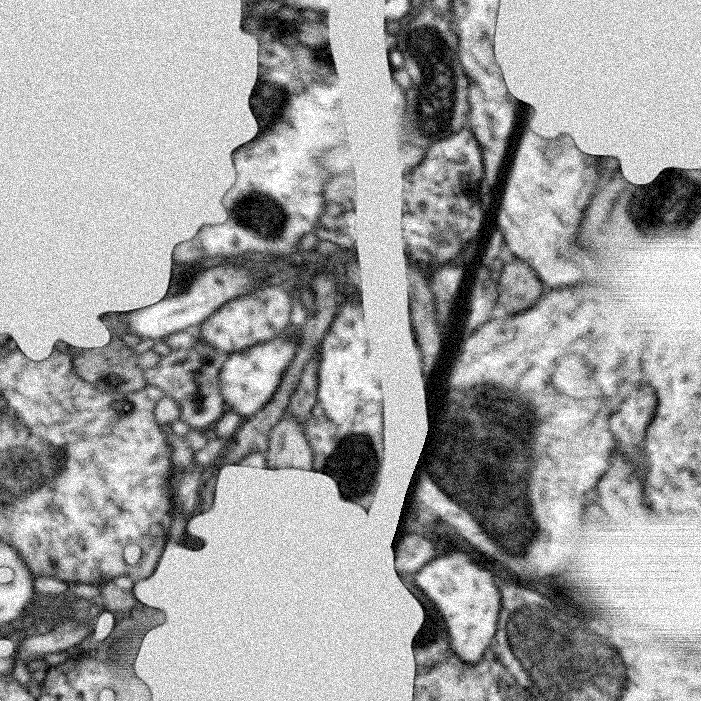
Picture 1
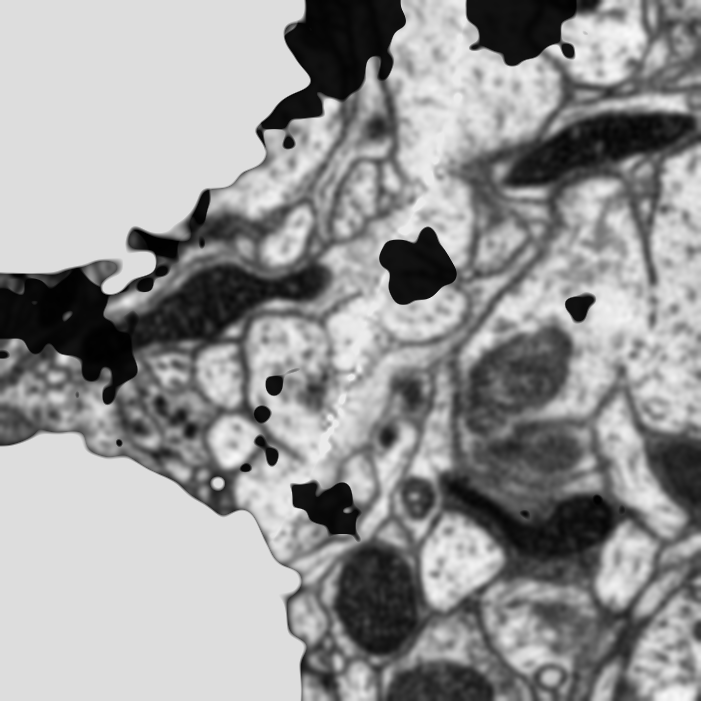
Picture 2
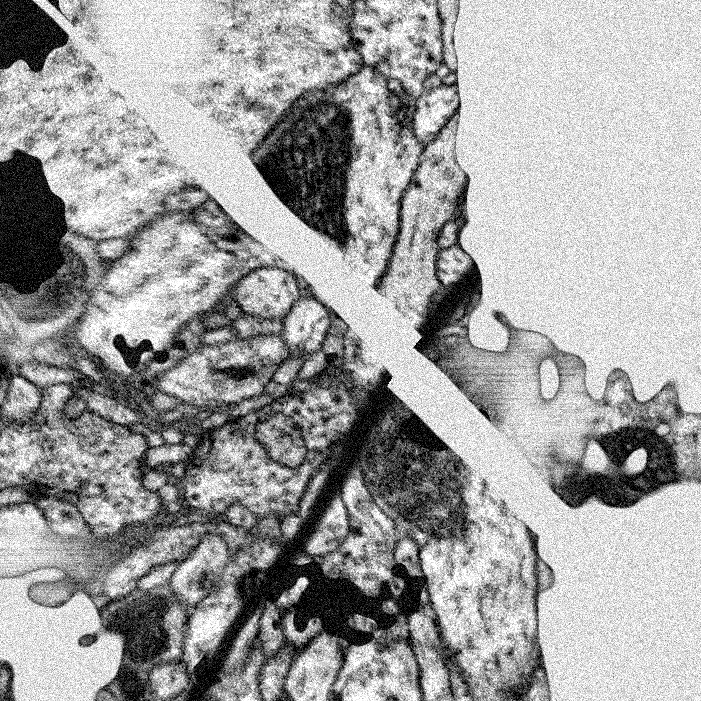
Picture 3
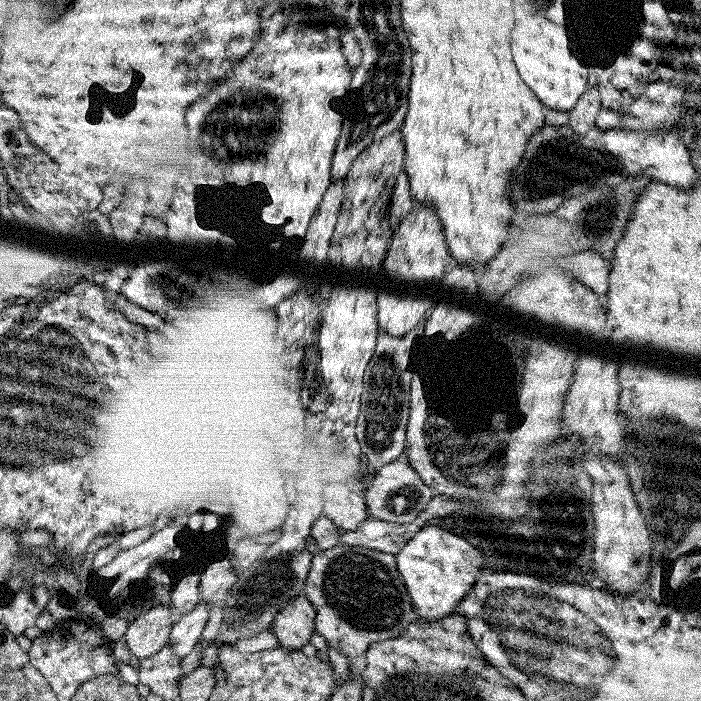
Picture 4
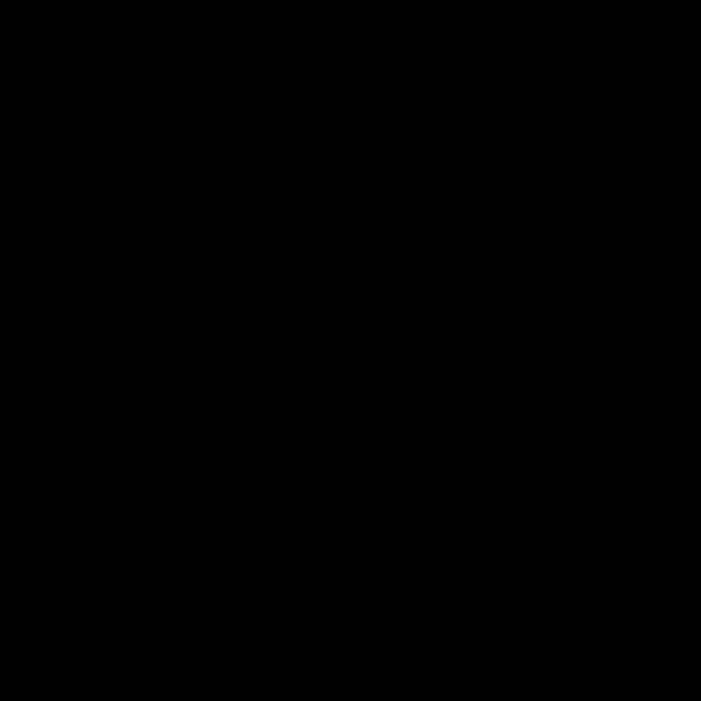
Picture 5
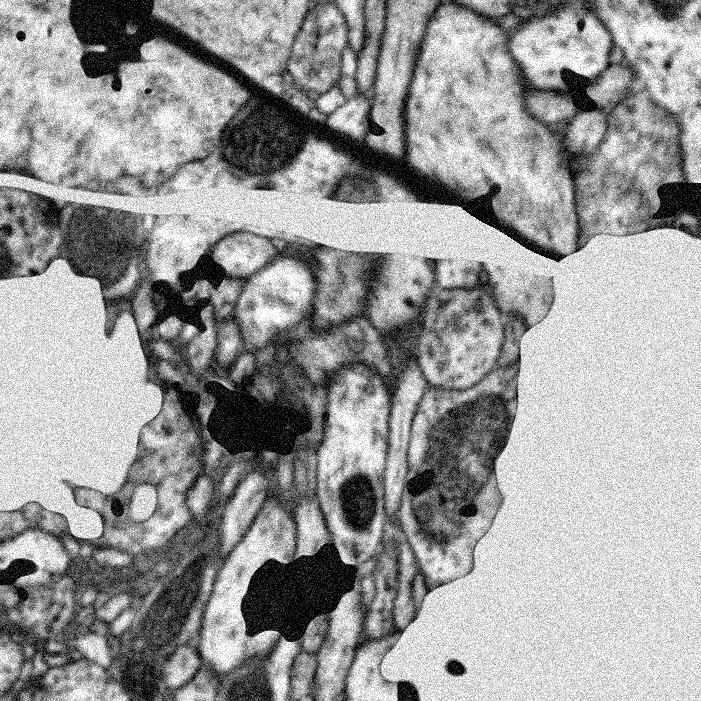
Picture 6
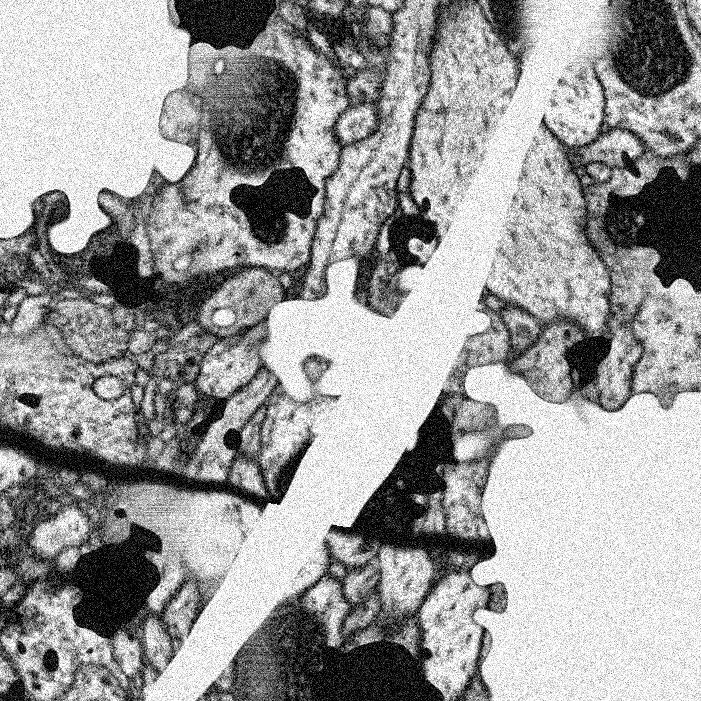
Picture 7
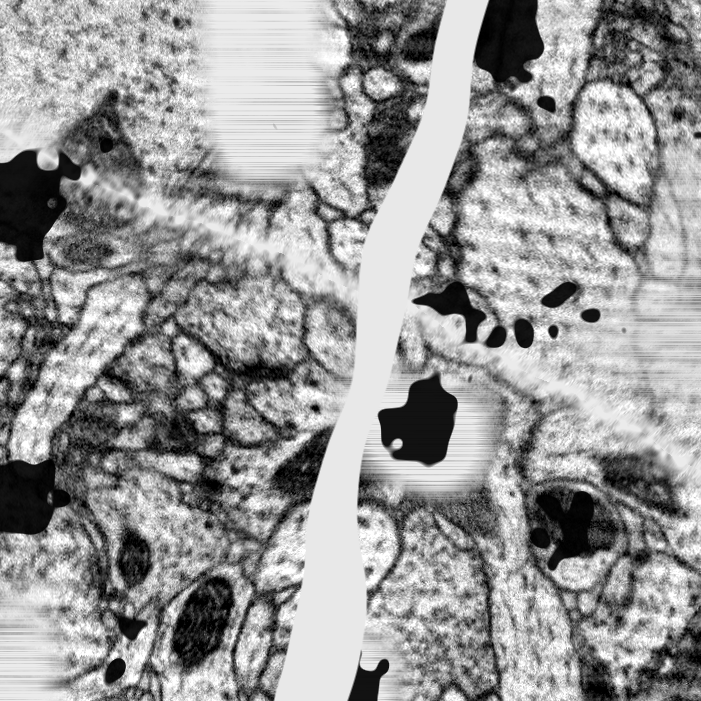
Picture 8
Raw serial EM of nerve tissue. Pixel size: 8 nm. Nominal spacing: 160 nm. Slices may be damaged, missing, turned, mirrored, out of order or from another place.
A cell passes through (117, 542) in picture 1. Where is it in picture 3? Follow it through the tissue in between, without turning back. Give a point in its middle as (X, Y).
(95, 463)

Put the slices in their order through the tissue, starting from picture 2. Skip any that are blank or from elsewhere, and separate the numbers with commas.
2, 4, 1, 7, 6, 3, 8

